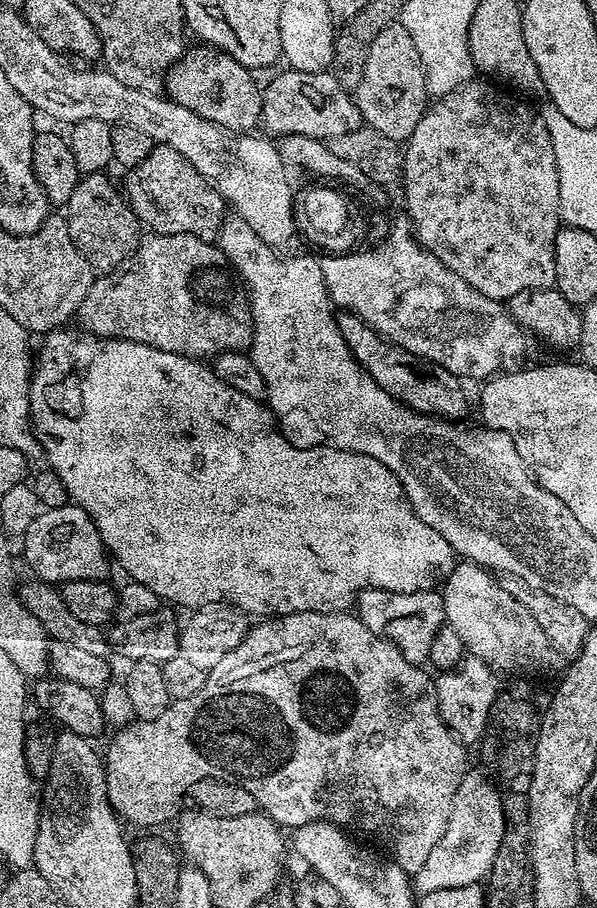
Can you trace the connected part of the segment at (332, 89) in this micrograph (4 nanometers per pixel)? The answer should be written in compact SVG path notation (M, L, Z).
M283 70L262 88L261 116L259 123L265 133L273 137L305 136L325 142L338 134L361 127L360 111L353 93L338 82L331 71L297 72Z

